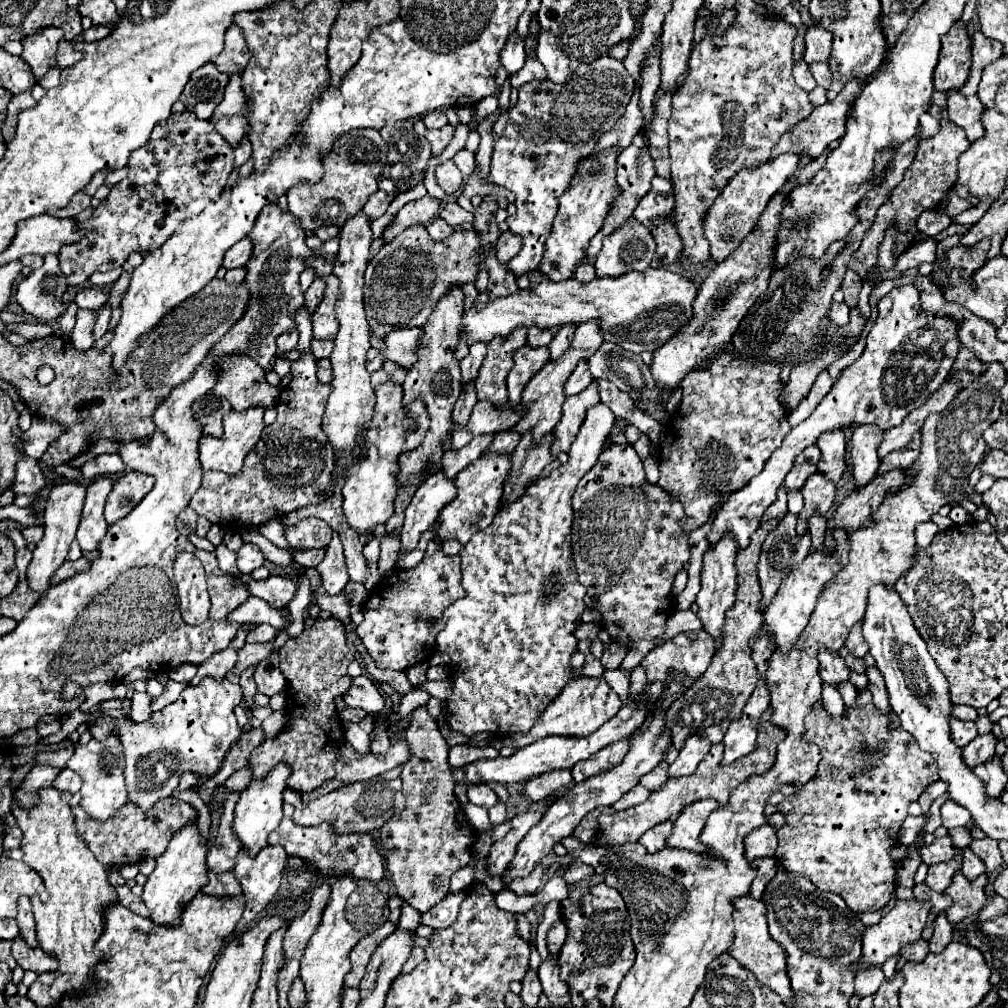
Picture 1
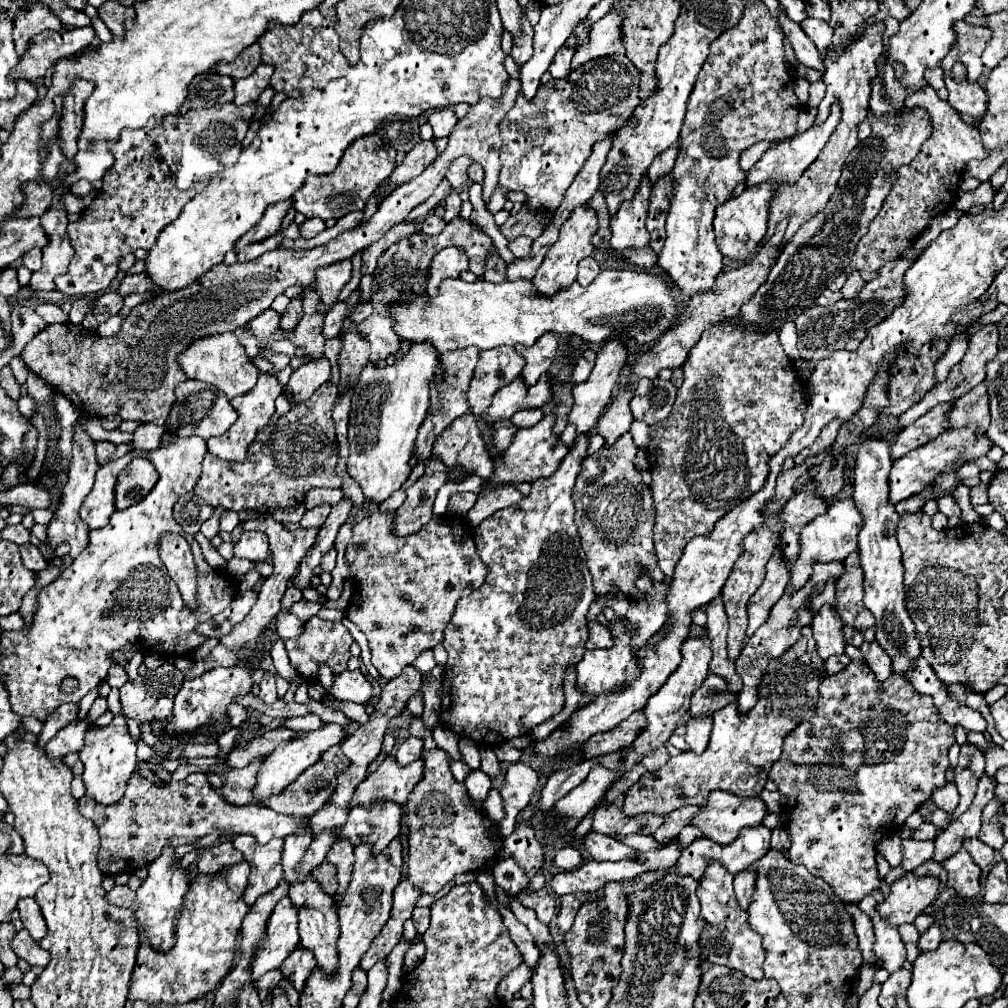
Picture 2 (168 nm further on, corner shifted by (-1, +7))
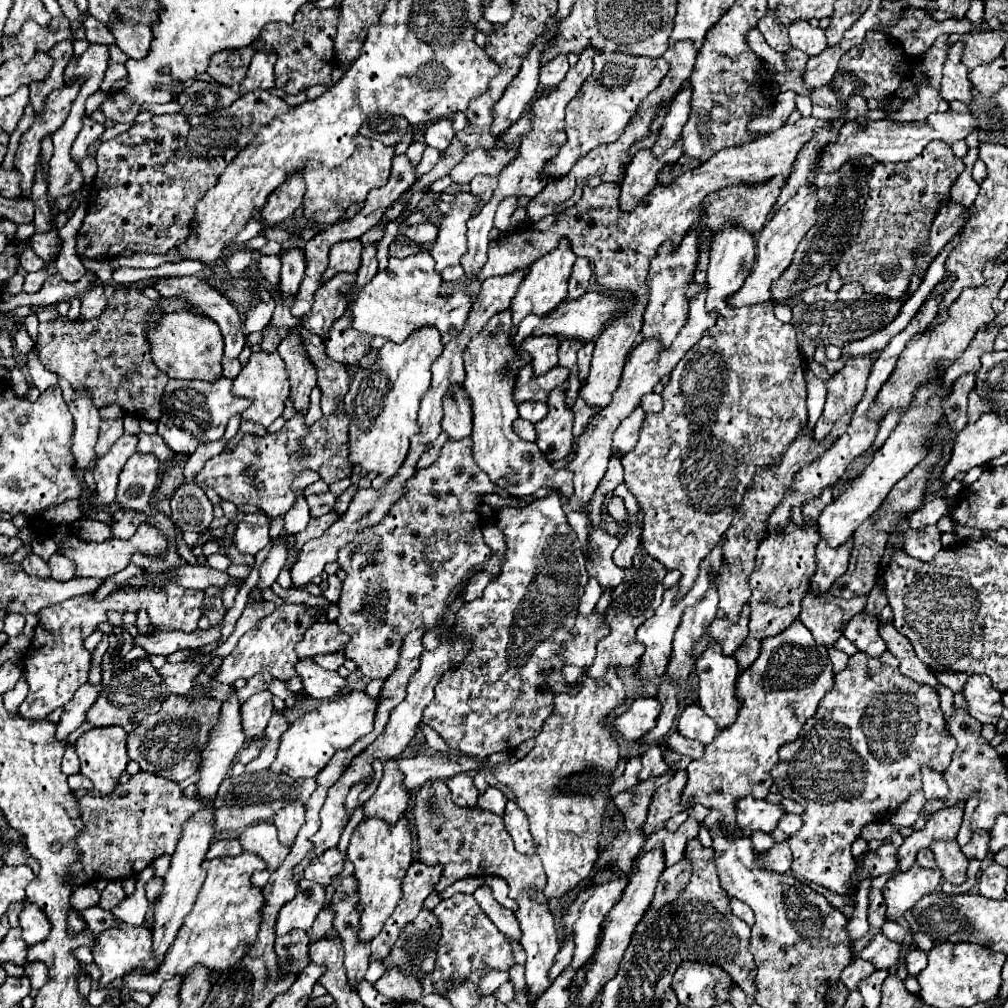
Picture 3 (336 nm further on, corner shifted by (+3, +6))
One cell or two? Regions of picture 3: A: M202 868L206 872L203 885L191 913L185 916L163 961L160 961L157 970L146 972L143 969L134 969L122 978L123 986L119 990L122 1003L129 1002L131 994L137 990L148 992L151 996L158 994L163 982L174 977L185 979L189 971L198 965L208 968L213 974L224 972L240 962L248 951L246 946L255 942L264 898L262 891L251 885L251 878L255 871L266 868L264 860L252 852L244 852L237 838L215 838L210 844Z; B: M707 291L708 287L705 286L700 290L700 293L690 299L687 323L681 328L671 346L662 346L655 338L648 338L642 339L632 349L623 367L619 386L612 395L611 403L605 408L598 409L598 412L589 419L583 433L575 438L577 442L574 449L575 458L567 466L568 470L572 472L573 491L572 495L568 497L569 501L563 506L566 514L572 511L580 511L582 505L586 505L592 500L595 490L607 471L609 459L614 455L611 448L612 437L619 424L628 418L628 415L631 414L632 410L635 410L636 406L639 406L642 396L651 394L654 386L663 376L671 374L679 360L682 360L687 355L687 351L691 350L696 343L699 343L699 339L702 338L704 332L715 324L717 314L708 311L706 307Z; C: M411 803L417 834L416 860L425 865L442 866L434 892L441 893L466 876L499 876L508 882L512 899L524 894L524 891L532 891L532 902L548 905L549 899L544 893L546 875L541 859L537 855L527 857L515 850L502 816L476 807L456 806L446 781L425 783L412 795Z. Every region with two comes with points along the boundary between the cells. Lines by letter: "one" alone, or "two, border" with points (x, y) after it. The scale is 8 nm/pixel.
A: two, border (243, 851), (234, 856), (225, 855), (205, 859)
B: one
C: one

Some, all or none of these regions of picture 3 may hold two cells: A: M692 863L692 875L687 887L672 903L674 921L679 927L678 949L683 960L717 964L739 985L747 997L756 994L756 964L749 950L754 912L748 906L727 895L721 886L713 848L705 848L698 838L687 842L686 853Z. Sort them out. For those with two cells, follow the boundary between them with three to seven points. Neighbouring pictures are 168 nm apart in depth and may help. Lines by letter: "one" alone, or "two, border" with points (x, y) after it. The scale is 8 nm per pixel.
A: two, border (730, 897), (730, 911), (740, 917), (750, 927)

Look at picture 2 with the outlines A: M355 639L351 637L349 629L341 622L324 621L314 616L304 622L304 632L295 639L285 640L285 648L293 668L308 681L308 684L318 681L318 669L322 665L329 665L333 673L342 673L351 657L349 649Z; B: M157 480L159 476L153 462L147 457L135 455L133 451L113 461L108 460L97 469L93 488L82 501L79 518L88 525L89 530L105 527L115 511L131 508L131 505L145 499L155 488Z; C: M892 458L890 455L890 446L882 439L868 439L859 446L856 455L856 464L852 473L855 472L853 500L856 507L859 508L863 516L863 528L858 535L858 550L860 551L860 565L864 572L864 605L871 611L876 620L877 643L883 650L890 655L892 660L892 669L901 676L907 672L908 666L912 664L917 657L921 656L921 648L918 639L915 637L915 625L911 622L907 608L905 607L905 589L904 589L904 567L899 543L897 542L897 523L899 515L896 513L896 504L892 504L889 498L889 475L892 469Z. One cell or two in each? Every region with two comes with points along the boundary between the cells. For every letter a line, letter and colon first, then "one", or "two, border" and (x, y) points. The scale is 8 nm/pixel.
A: one
B: two, border (135, 455), (117, 476), (113, 495), (114, 507), (117, 510)
C: one

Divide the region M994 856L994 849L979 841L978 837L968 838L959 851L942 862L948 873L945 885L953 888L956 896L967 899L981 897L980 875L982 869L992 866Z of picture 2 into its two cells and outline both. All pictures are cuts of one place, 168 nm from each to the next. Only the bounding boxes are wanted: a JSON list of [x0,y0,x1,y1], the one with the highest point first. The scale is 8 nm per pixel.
[[962,837,995,870],[942,848,983,899]]

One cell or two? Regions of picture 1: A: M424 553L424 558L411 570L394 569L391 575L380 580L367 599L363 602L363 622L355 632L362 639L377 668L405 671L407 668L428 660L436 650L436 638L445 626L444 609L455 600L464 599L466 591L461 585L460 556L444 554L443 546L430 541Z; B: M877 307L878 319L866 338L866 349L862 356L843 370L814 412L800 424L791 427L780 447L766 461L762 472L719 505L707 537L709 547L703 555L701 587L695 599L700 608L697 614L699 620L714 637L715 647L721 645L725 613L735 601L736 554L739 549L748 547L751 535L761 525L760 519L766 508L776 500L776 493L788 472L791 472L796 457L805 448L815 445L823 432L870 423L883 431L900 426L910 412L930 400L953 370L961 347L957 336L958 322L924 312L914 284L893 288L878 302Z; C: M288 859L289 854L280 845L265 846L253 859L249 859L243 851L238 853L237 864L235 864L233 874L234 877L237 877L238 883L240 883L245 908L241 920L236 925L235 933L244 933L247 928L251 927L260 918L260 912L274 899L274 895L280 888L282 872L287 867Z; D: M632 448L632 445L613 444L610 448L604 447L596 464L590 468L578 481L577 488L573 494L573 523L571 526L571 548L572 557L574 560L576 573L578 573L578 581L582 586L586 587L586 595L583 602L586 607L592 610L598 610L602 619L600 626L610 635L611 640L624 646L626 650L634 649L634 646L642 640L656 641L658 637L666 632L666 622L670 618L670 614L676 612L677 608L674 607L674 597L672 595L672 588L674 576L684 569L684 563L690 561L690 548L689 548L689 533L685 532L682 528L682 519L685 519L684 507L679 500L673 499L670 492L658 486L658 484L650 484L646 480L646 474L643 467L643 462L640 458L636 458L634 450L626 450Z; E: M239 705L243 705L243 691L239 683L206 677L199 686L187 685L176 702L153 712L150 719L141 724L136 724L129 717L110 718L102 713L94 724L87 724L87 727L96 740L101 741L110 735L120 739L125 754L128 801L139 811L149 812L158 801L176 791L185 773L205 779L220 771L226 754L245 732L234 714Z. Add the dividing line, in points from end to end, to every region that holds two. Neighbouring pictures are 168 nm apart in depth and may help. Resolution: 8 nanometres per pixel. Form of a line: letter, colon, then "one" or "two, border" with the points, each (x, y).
A: one
B: two, border (709, 547), (728, 530), (732, 533), (738, 549)
C: one
D: one
E: one

